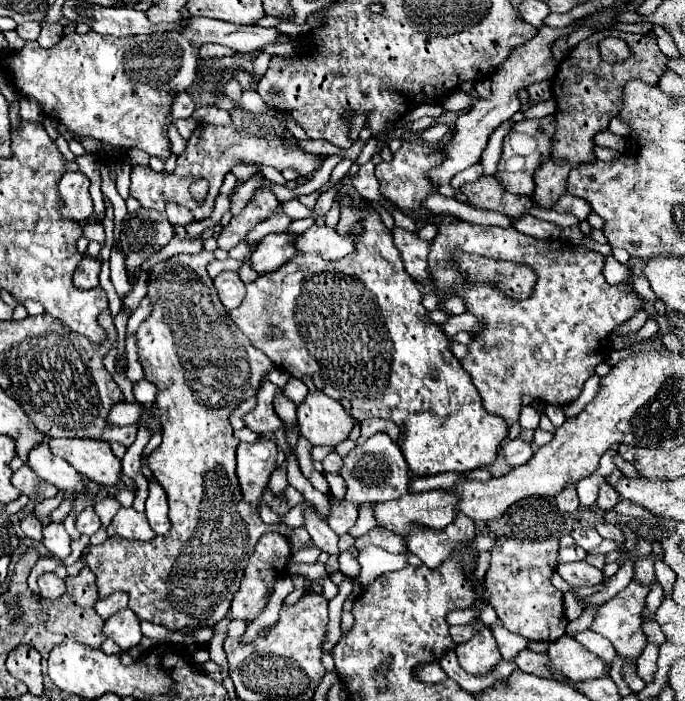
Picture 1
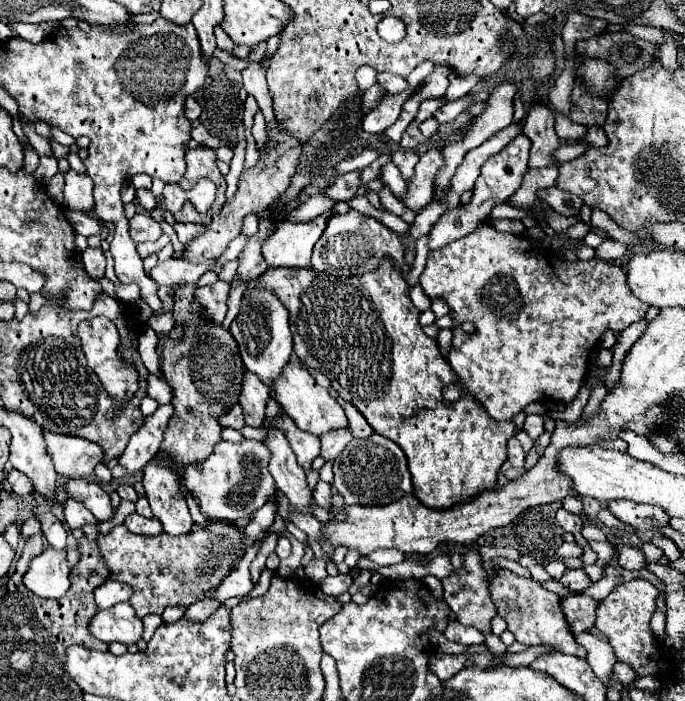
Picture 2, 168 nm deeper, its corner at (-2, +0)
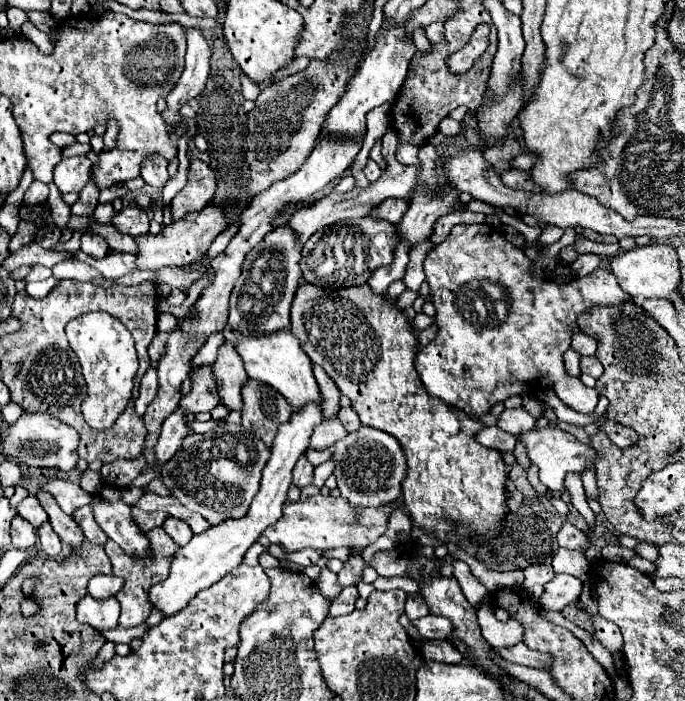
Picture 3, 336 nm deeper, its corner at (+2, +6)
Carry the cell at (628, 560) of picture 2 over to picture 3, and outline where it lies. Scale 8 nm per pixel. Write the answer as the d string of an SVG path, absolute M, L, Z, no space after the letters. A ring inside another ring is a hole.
M633 556L633 558L629 560L629 566L637 568L637 570L641 570L641 572L647 572L647 574L653 574L653 572L655 572L655 564L649 562L649 560L645 560L645 558L641 558L641 556Z

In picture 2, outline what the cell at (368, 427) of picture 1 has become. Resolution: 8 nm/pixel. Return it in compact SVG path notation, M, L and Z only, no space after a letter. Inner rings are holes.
M338 397L337 402L343 406L347 418L349 418L349 426L351 426L351 432L355 438L367 438L373 434L373 428L367 424L367 420L363 418L363 414L351 404L351 402L345 402L343 398Z

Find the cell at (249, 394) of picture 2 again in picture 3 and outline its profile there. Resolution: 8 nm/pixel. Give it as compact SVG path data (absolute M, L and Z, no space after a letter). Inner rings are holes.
M223 342L219 346L219 356L211 366L217 382L217 392L223 404L229 410L241 410L241 386L247 380L247 372L243 368L243 360L239 358L235 346L231 342Z

